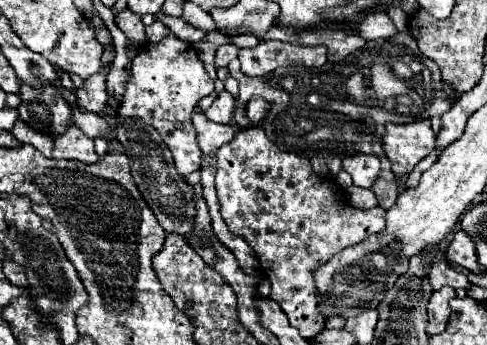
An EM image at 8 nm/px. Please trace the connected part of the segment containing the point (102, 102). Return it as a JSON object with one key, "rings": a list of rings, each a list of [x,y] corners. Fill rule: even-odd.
{"rings":[[[103,71],[95,73],[85,81],[83,89],[77,89],[77,99],[81,101],[79,107],[85,111],[101,113],[107,107],[107,89],[105,89],[105,75]]]}

